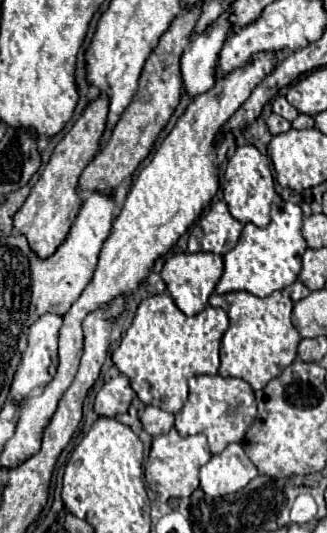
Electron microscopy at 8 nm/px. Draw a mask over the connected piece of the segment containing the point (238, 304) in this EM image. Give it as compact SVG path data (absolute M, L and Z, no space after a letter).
M277 290L265 298L257 298L249 292L211 294L209 304L219 306L229 314L229 328L221 340L221 376L243 378L253 390L261 390L295 360L301 336L291 324L293 302L283 292Z

